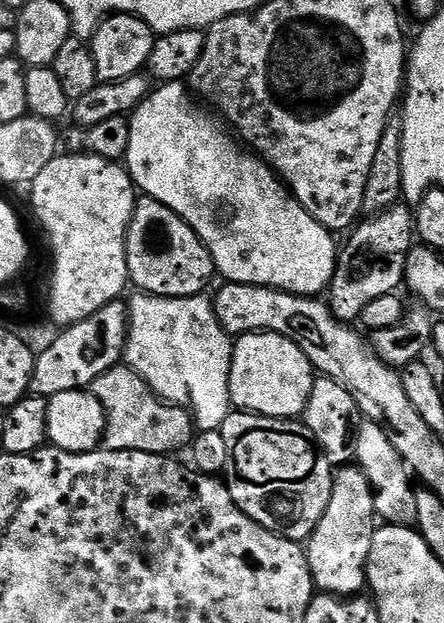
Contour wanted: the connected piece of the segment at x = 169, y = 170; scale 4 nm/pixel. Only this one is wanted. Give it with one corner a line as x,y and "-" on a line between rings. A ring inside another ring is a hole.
169,81
152,88
147,98
130,114
131,134
125,168
136,190
165,203
165,207
181,215
181,219
193,227
209,251
220,278
223,276
228,282
246,285
264,285
296,293
298,297
322,294
322,289
324,292
330,286
335,274
337,244
331,238
334,237
332,230
317,223
317,219
301,207
275,170
254,152
244,148
220,124
214,112
208,111
202,104
195,105
194,100
196,98
183,81

